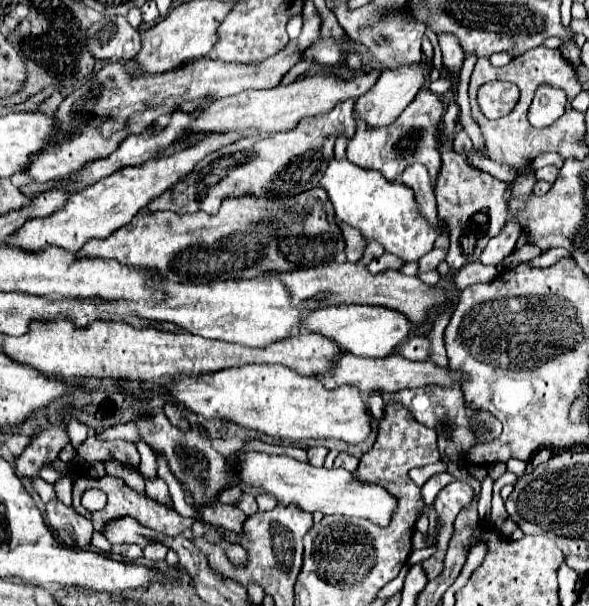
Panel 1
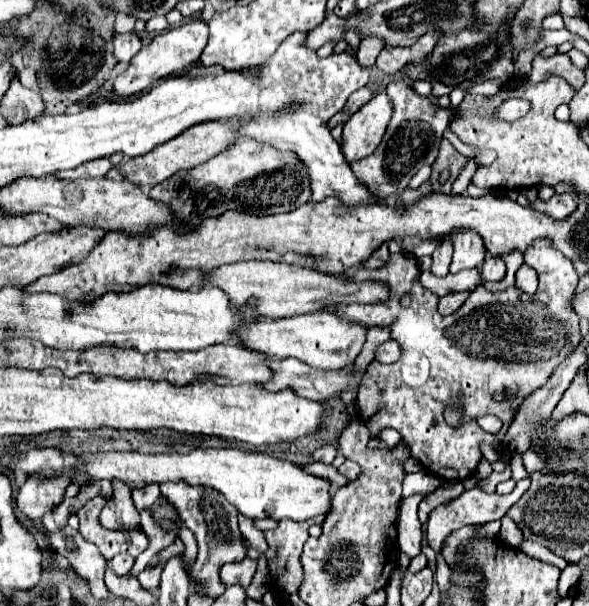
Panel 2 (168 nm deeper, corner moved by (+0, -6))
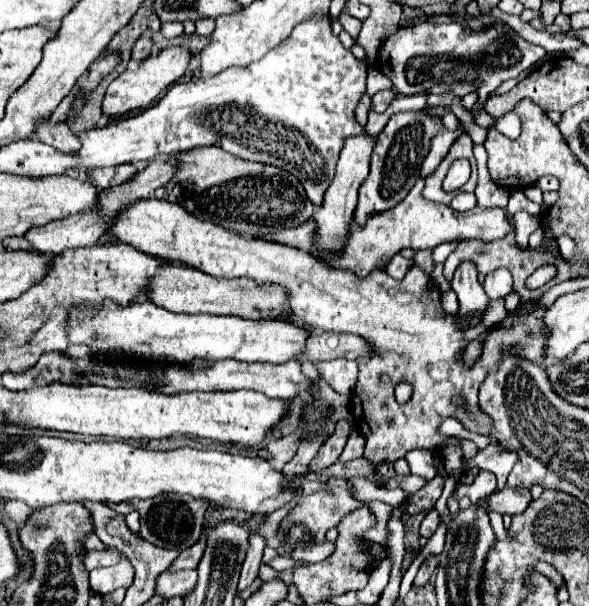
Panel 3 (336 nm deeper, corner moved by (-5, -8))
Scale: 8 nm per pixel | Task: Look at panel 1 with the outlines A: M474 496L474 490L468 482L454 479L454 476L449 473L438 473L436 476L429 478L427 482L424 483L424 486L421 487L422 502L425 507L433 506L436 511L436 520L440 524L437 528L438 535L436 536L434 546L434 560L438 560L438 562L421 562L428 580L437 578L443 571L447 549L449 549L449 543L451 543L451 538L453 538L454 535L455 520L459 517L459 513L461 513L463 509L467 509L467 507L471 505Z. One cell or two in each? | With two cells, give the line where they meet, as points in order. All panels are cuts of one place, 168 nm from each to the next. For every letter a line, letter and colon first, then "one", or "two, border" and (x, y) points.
A: two, border (455, 480), (448, 483), (435, 496), (432, 502), (433, 505)

